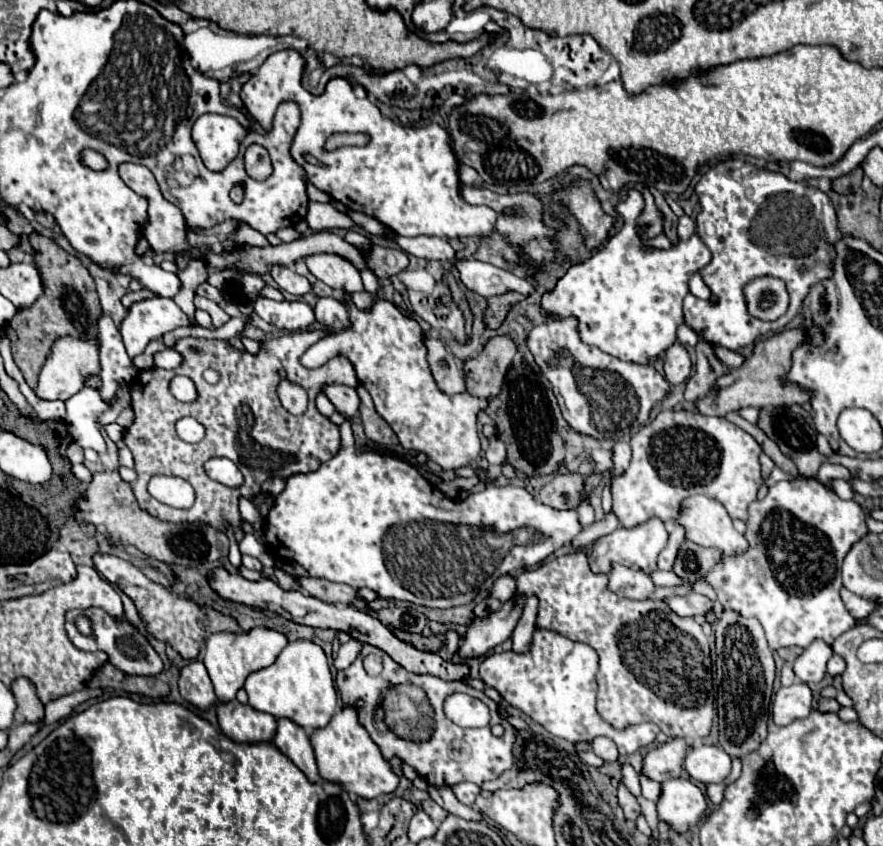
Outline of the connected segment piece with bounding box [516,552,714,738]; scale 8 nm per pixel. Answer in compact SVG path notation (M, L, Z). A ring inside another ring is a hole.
M582 552L558 556L542 566L522 572L516 580L516 596L538 598L536 628L554 630L574 642L592 646L600 656L598 670L598 714L616 730L652 722L668 738L706 738L714 720L712 660L702 626L692 618L680 618L664 600L628 600L608 590L608 576L594 574Z

